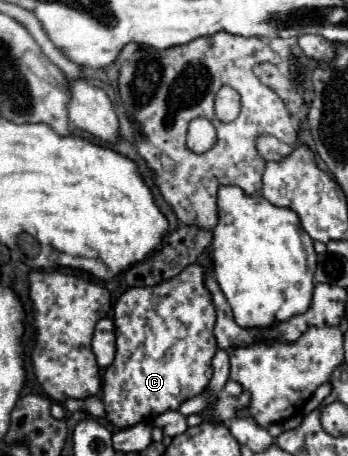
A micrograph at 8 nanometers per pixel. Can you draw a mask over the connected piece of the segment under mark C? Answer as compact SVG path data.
M191 264L173 280L157 286L129 288L117 300L113 308L117 324L117 354L103 378L103 404L107 420L117 428L129 428L139 422L149 422L167 410L177 410L181 402L201 394L207 388L213 376L211 360L217 352L217 342L213 336L215 308L203 280L203 266Z

